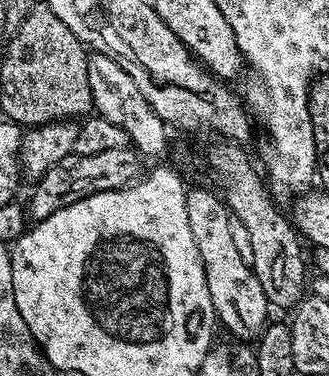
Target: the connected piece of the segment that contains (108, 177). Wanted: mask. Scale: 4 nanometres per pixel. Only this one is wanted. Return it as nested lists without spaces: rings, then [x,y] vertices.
[[[127,145],[124,148],[112,148],[108,152],[96,152],[96,156],[79,154],[69,160],[55,163],[37,179],[38,187],[30,198],[30,210],[35,214],[33,217],[41,220],[68,204],[79,202],[82,198],[105,190],[122,190],[139,177],[138,160],[139,155]]]

